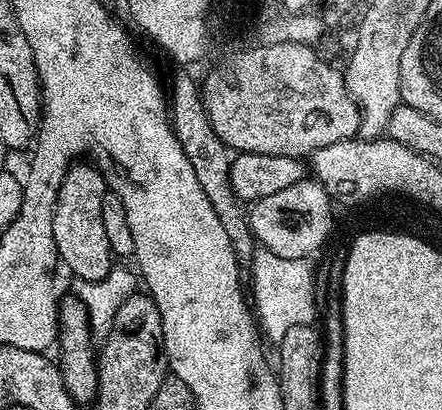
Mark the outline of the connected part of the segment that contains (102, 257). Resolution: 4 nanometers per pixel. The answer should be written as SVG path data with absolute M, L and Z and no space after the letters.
M75 163L64 175L64 183L60 183L60 191L56 195L52 235L56 239L61 264L67 265L78 276L79 282L104 279L104 275L108 275L116 265L112 247L108 247L108 235L104 231L101 210L107 191L108 186L100 170L90 163Z

